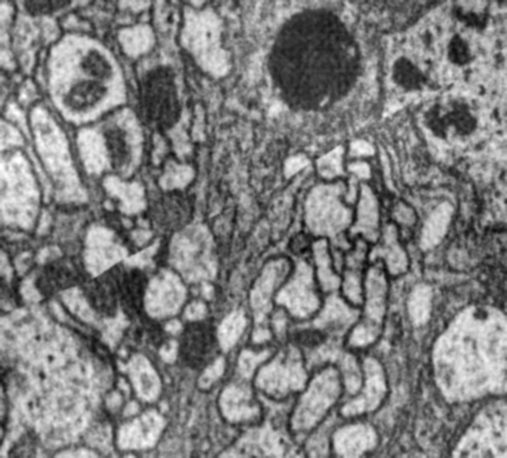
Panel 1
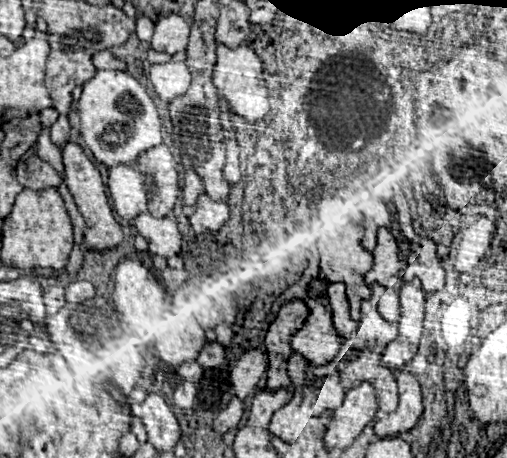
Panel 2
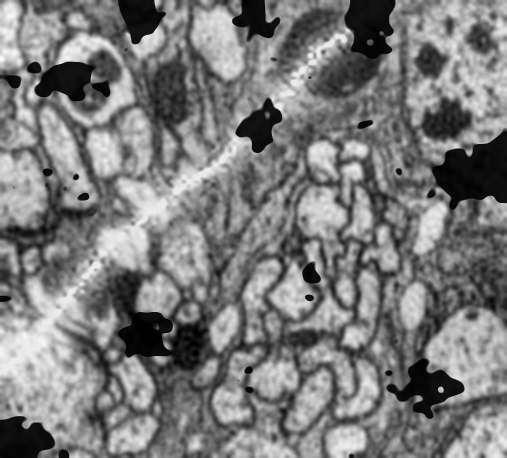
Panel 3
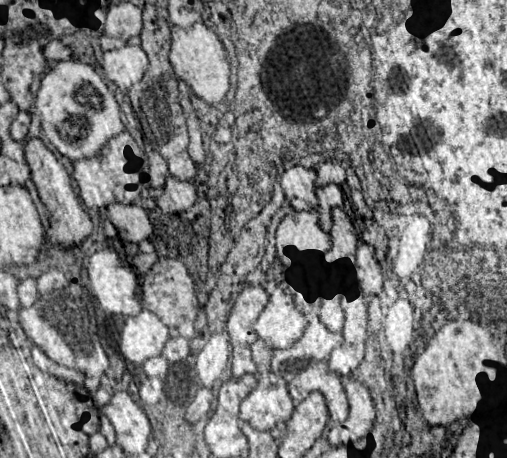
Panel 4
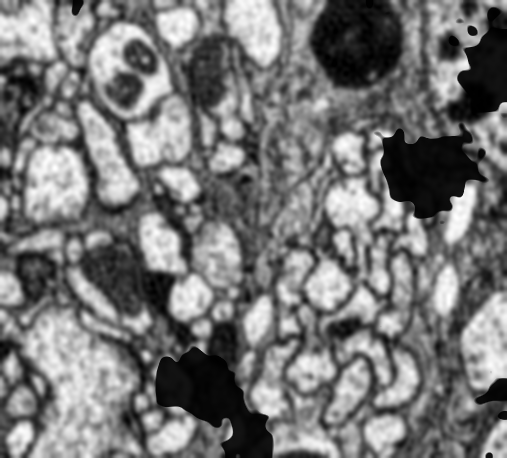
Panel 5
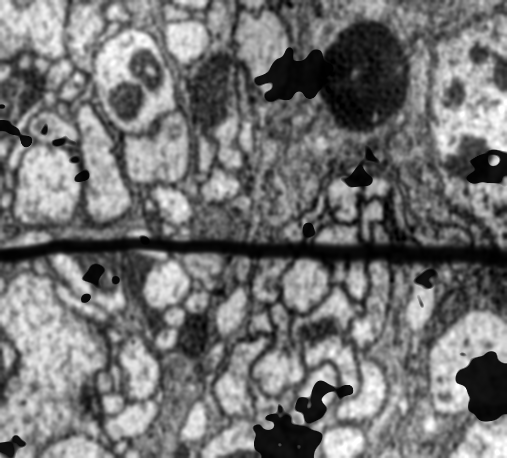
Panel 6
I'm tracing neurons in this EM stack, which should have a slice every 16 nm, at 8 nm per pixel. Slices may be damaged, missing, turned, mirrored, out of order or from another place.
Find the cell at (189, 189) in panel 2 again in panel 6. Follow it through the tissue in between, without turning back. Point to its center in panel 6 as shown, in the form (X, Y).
(206, 151)

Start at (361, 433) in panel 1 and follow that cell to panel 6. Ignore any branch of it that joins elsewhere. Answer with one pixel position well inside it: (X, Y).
(342, 447)

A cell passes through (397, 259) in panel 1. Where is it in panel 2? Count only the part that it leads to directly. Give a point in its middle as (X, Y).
(427, 267)

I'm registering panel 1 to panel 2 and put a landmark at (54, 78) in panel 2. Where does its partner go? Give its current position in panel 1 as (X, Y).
(21, 40)

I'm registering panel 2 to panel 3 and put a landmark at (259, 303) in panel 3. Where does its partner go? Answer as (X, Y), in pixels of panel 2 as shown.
(284, 346)

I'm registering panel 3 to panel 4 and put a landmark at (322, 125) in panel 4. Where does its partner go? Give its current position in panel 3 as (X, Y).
(350, 100)

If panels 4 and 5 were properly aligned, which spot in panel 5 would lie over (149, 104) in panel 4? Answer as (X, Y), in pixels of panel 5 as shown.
(200, 65)

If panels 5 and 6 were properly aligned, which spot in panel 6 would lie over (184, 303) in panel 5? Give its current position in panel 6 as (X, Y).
(159, 289)

